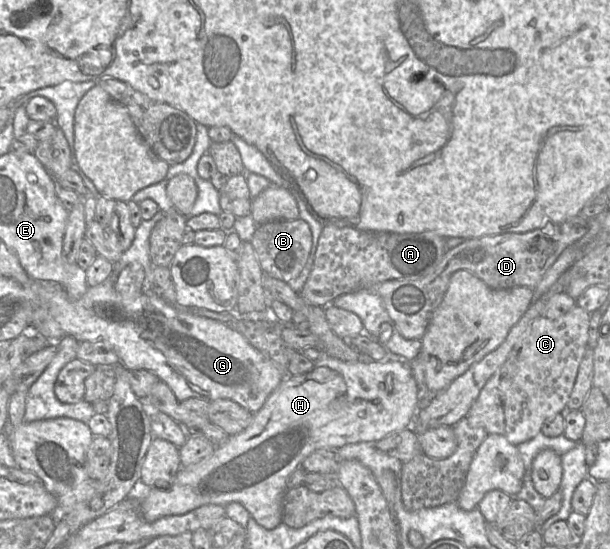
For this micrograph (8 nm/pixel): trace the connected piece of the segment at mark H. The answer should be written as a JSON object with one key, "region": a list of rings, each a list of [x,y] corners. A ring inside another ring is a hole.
{"region":[[[322,353],[321,357],[314,361],[314,368],[312,371],[301,375],[285,377],[280,385],[267,398],[262,408],[253,414],[253,420],[245,430],[236,435],[229,436],[229,438],[223,444],[216,447],[215,451],[209,457],[196,464],[182,467],[167,488],[153,487],[143,491],[141,499],[142,516],[146,521],[153,522],[164,516],[185,514],[193,509],[207,504],[226,506],[231,502],[237,502],[247,509],[251,518],[254,519],[258,525],[265,529],[272,530],[282,523],[284,495],[289,489],[288,479],[292,473],[301,467],[302,462],[309,455],[321,449],[338,450],[339,448],[348,444],[377,442],[391,433],[412,428],[414,419],[416,416],[418,416],[418,412],[420,411],[417,409],[418,401],[417,383],[408,363],[405,360],[374,361],[372,359],[367,359],[356,362],[345,362]]]}

